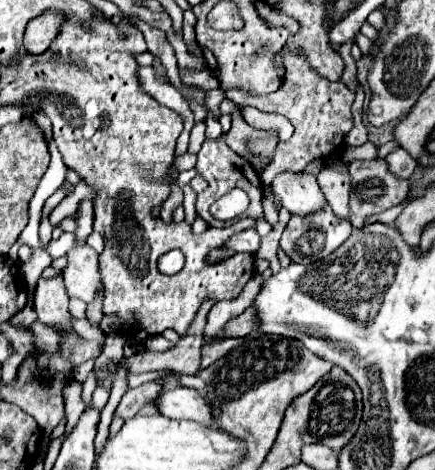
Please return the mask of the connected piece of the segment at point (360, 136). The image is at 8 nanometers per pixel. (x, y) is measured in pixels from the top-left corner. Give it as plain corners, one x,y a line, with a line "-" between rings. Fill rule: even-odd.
359,86
353,102
353,128
345,136
345,146
361,146
367,142
367,128
361,122
361,106
363,106
363,88

